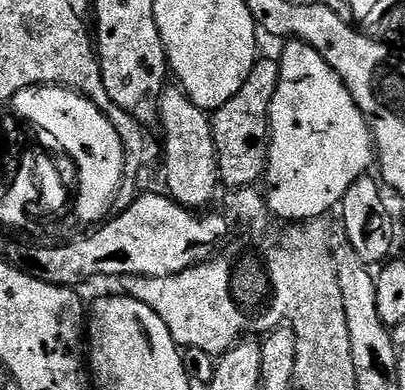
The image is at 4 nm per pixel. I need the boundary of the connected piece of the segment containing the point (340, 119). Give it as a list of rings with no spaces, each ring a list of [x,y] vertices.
[[[291,39],[282,48],[282,56],[278,60],[278,85],[276,86],[276,94],[272,98],[272,106],[270,107],[270,153],[266,159],[266,170],[264,173],[264,185],[266,184],[266,193],[264,199],[266,207],[272,213],[275,212],[282,220],[290,220],[286,222],[314,222],[317,216],[322,216],[325,212],[330,212],[339,207],[344,198],[344,194],[348,194],[348,190],[362,176],[367,175],[376,164],[376,149],[374,146],[374,133],[370,130],[370,122],[364,118],[362,111],[356,106],[356,102],[352,98],[352,94],[348,94],[348,90],[344,86],[344,82],[340,78],[340,74],[336,74],[336,70],[332,70],[332,66],[328,66],[328,62],[324,62],[324,58],[320,58],[320,54],[316,54],[316,50],[312,50],[312,46],[308,46],[303,40]]]

